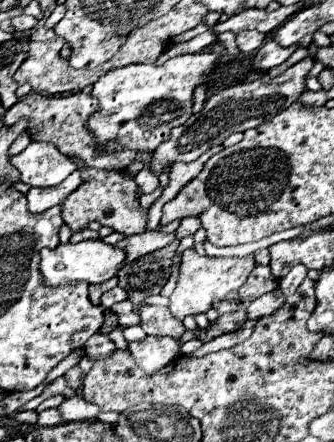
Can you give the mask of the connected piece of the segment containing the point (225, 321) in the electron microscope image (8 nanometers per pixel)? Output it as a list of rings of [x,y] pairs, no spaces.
[[[233,311],[233,313],[223,313],[217,317],[215,323],[207,325],[205,329],[199,331],[197,339],[201,339],[203,343],[223,335],[223,333],[231,333],[231,331],[237,331],[243,323],[247,321],[247,313],[245,311]]]

